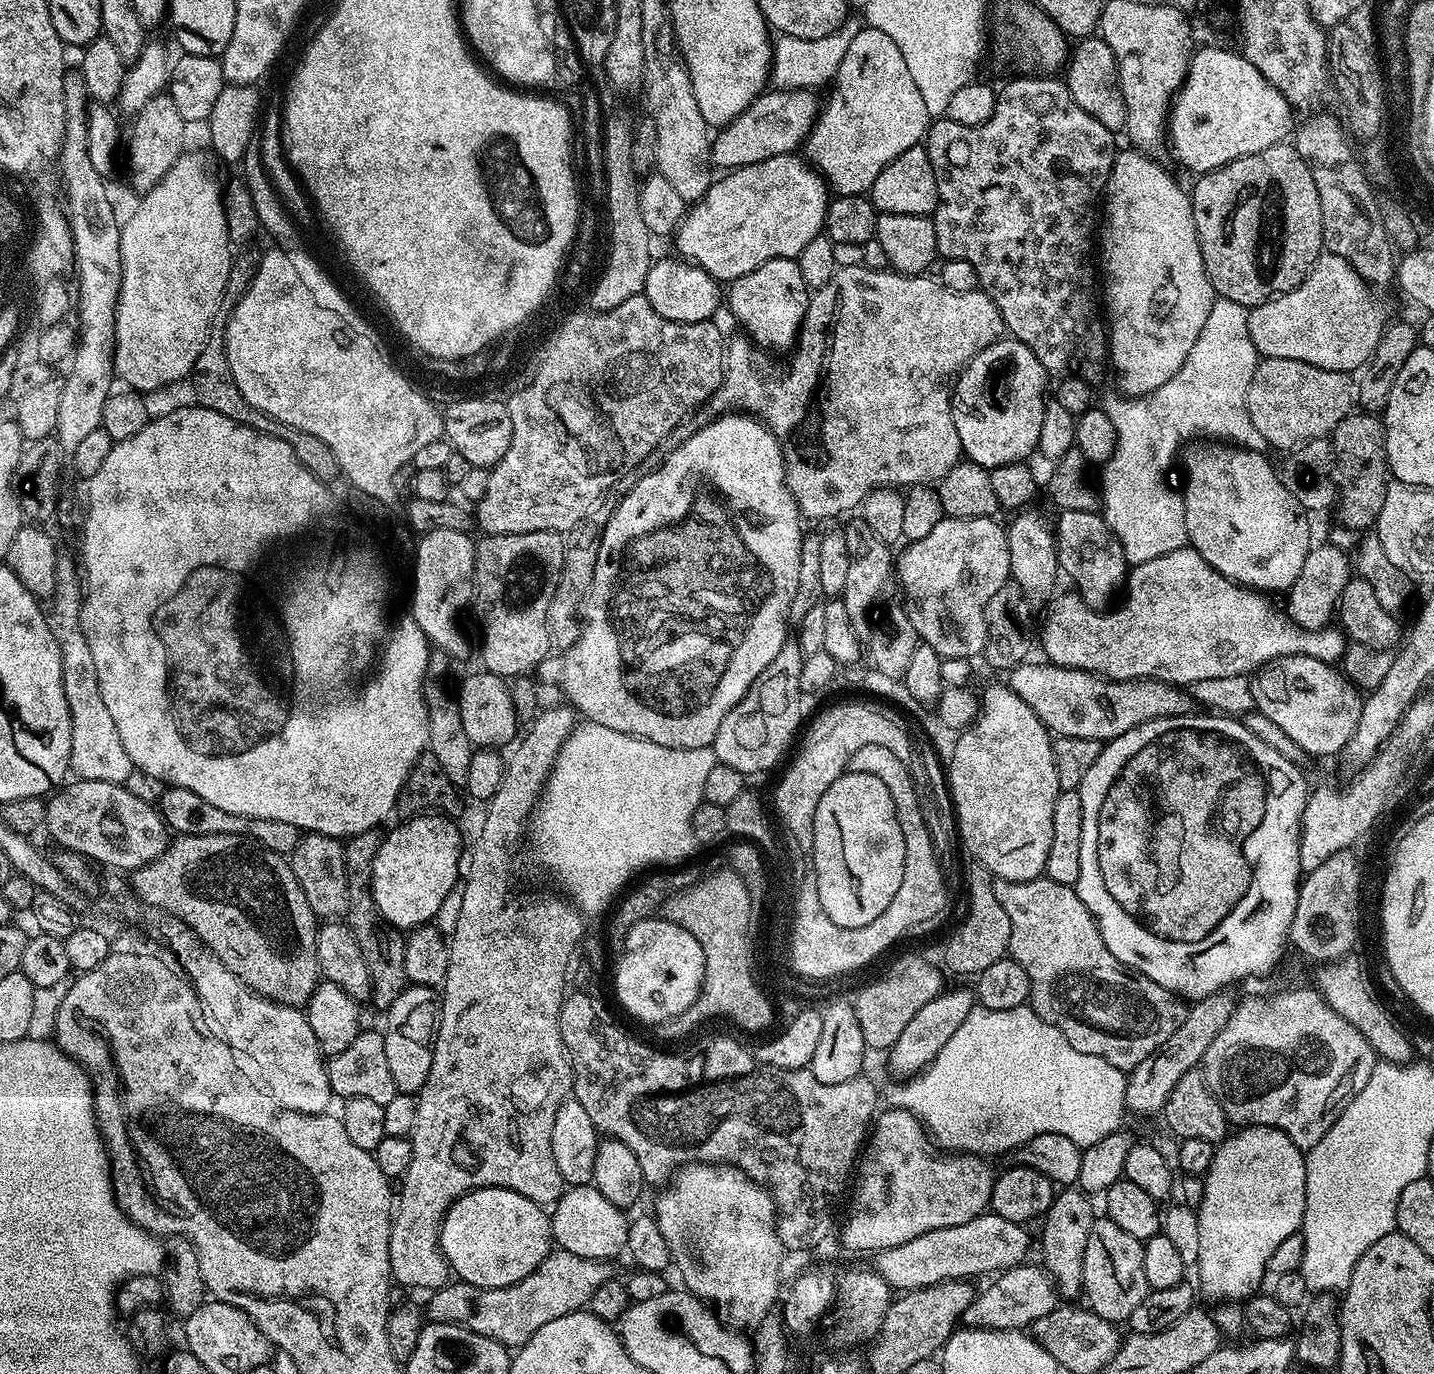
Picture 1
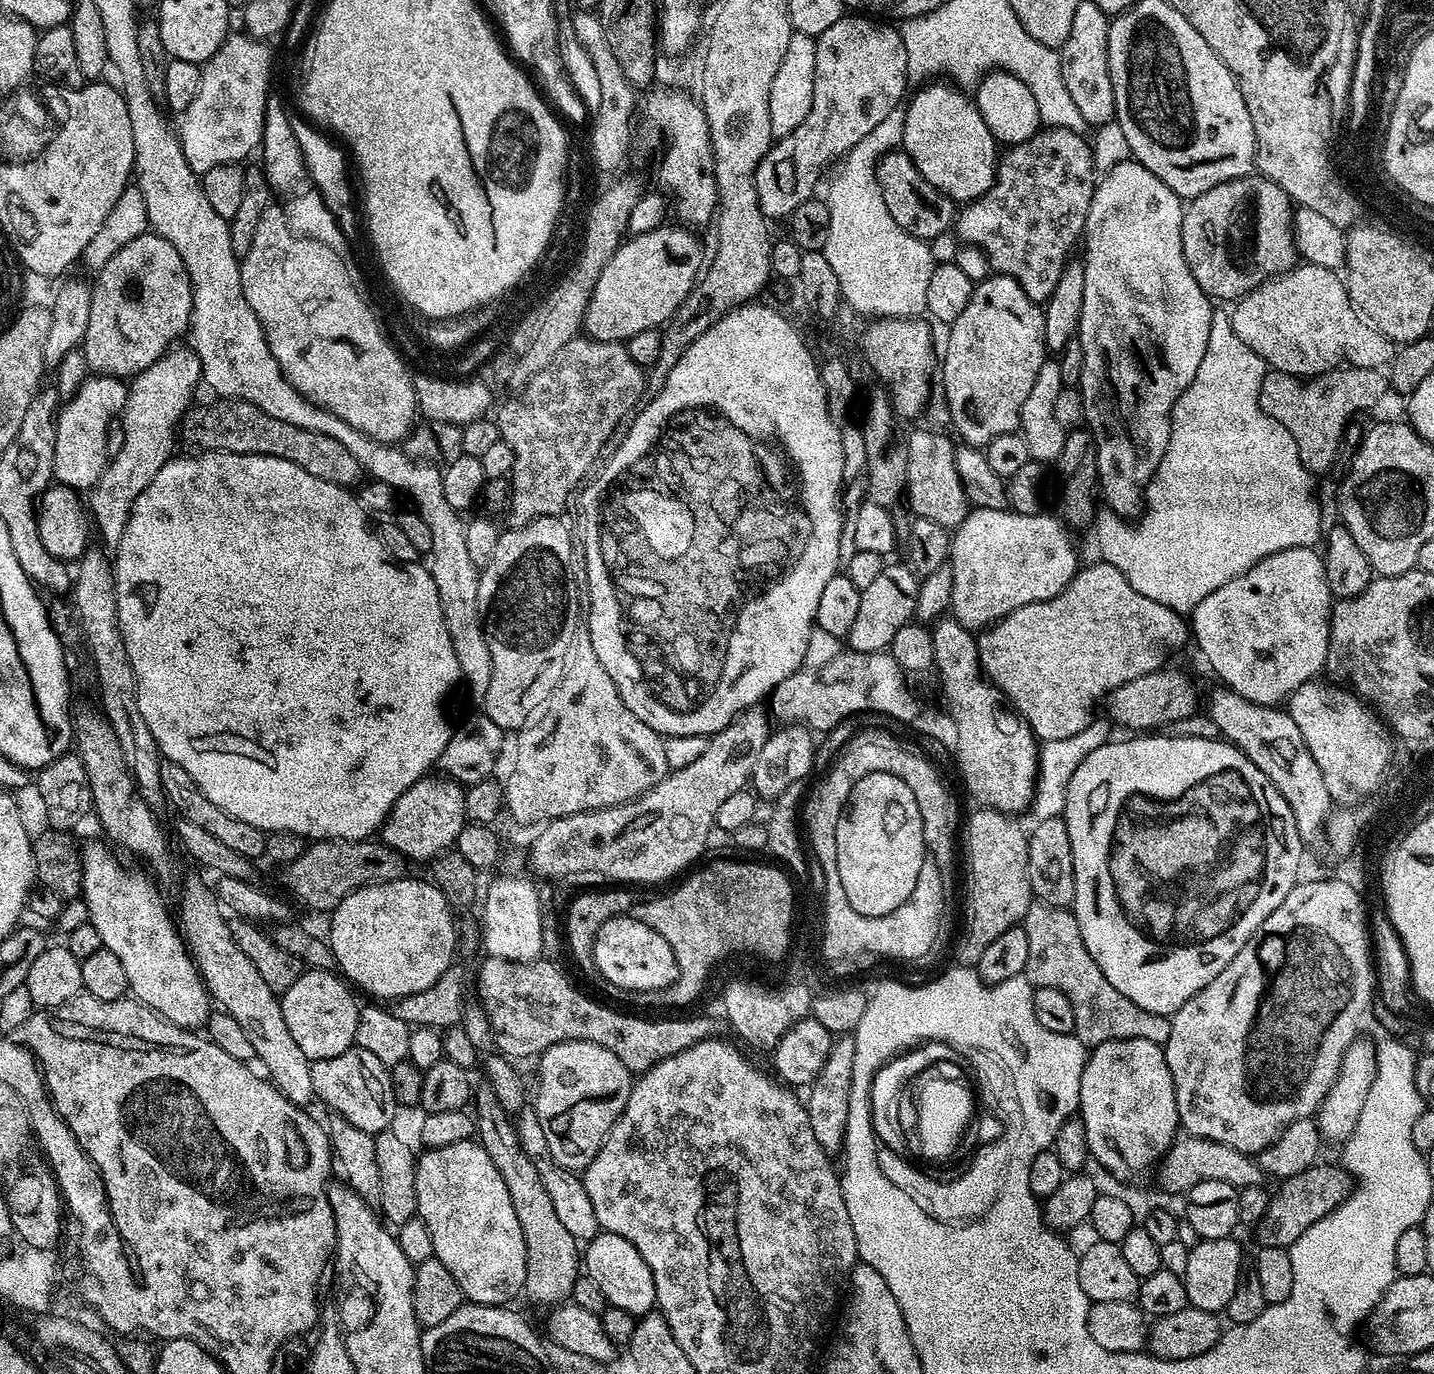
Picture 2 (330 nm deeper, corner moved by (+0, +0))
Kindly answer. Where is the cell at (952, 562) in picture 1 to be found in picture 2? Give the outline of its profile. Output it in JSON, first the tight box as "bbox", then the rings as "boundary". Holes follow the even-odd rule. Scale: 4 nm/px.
{"bbox":[950,508,1078,630],"boundary":[[[972,508],[968,516],[963,520],[956,529],[951,533],[952,547],[950,549],[950,563],[952,566],[952,578],[954,588],[952,590],[952,606],[950,609],[951,619],[956,620],[964,628],[973,630],[983,630],[996,621],[1002,619],[1006,614],[1010,614],[1015,608],[1021,608],[1027,604],[1033,604],[1036,600],[1049,600],[1059,594],[1073,578],[1078,571],[1076,564],[1076,548],[1072,545],[1072,536],[1067,527],[1055,515],[1041,514],[1039,516],[1027,516],[1018,514],[1008,508],[1002,510],[990,510],[989,508]]]}

